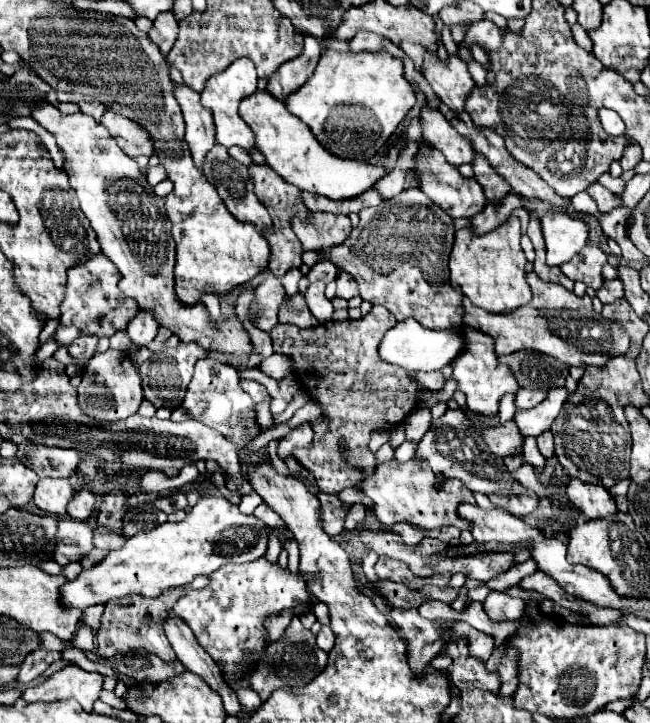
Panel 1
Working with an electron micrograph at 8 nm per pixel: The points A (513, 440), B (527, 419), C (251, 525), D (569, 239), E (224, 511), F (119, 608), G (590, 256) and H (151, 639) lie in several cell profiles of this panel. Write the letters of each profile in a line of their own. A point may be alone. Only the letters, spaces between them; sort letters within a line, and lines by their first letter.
A
B
C E
D
F H
G

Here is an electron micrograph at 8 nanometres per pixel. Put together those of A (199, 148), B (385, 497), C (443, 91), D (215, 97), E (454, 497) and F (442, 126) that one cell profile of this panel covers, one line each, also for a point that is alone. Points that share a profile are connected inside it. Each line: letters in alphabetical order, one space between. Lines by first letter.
A
B E
C
D
F

